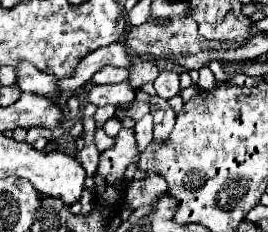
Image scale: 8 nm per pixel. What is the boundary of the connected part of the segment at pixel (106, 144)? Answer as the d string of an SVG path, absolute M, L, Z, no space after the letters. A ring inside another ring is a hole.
M96 129L96 133L94 133L94 143L96 143L98 151L106 151L106 149L110 149L110 147L114 145L114 139L108 137L102 129Z

